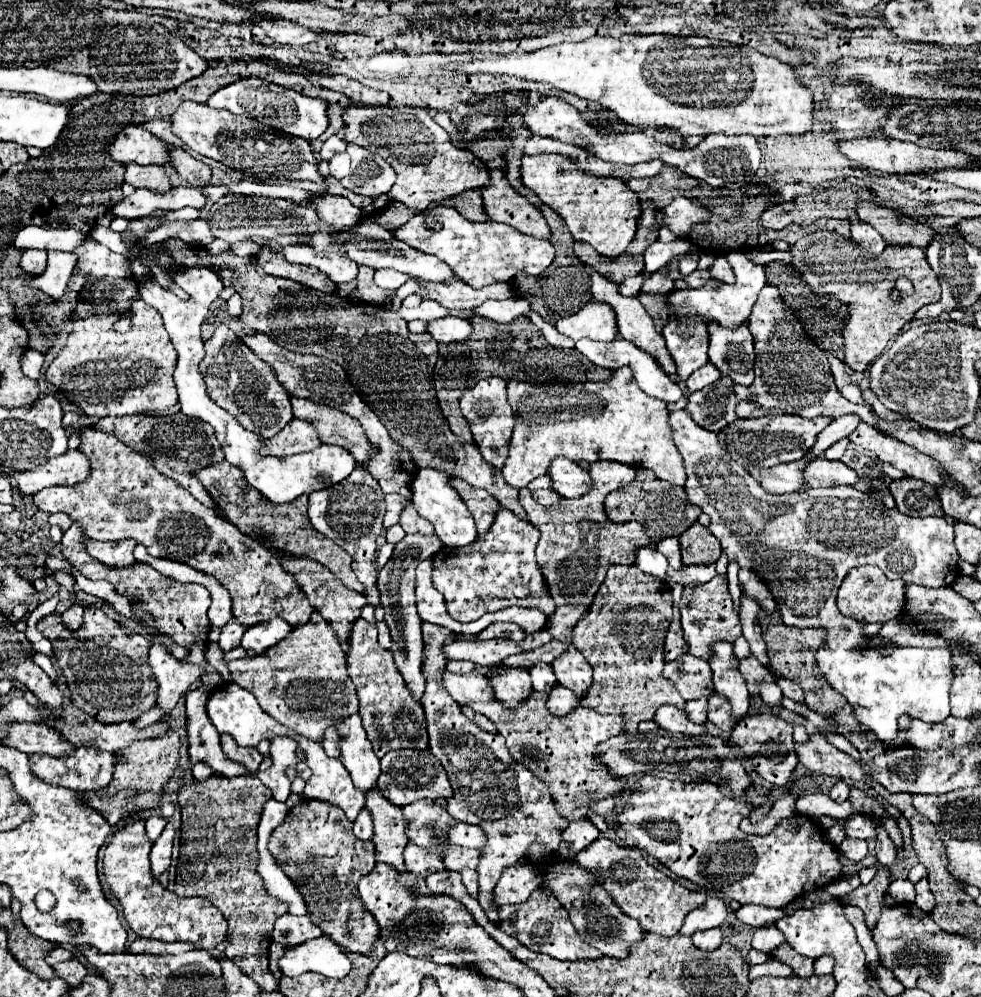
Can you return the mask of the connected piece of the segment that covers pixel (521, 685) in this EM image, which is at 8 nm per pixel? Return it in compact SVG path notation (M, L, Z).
M490 667L488 675L494 685L494 695L504 707L516 709L532 695L532 681L526 669L506 669L506 667Z

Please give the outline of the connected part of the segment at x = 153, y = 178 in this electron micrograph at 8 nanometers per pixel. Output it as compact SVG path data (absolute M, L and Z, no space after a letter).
M128 163L124 181L136 189L145 188L150 191L168 191L170 189L170 177L168 177L166 169L160 165L140 167L136 163Z

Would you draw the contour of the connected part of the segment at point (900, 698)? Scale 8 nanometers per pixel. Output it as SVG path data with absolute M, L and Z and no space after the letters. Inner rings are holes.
M822 643L816 651L816 663L830 687L846 697L858 723L870 727L880 741L894 739L902 715L924 723L942 723L950 715L948 695L954 681L950 661L948 649L892 647L892 655L882 655L864 643Z

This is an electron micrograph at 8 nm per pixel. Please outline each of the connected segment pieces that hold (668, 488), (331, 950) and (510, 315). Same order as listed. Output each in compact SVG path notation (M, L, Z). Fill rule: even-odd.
M636 469L636 477L626 487L620 487L612 491L606 497L606 515L612 523L626 523L626 521L638 521L646 535L650 537L652 545L666 537L680 537L692 523L698 521L702 511L686 499L686 491L682 487L674 487L666 481L660 481L654 477L648 469Z
M314 939L292 951L286 951L278 959L278 967L284 975L296 977L306 971L322 973L326 977L346 977L350 973L350 961L342 947L330 939Z
M510 297L510 299L504 299L504 301L486 301L486 303L482 303L482 305L476 307L476 309L458 311L458 315L466 319L466 315L472 317L474 313L480 313L480 315L484 315L484 317L492 317L492 319L498 321L498 323L508 323L508 321L516 319L518 315L522 315L522 313L528 311L528 309L530 309L530 305L528 305L526 299Z

